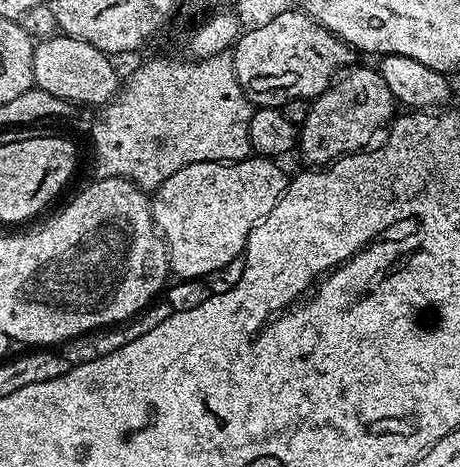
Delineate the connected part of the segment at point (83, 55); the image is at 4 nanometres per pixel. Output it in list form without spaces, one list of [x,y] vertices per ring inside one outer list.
[[[54,33],[48,39],[42,39],[33,49],[33,82],[36,87],[51,93],[60,99],[66,99],[70,105],[77,103],[105,103],[117,91],[117,71],[113,68],[114,60],[105,52],[87,45],[64,33]]]

